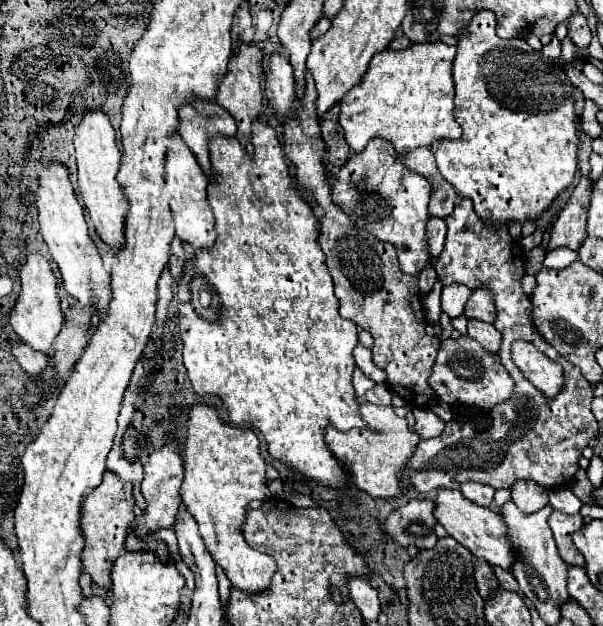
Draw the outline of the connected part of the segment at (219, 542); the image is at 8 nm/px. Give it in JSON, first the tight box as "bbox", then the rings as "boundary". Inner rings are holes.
{"bbox":[179,403,277,593],"boundary":[[[195,403],[187,413],[187,439],[183,447],[185,477],[179,495],[183,507],[197,521],[207,551],[241,591],[255,593],[267,589],[277,565],[273,557],[251,549],[241,535],[249,501],[271,497],[265,483],[267,465],[259,455],[257,435],[249,427],[233,427],[221,421],[215,405]]]}

